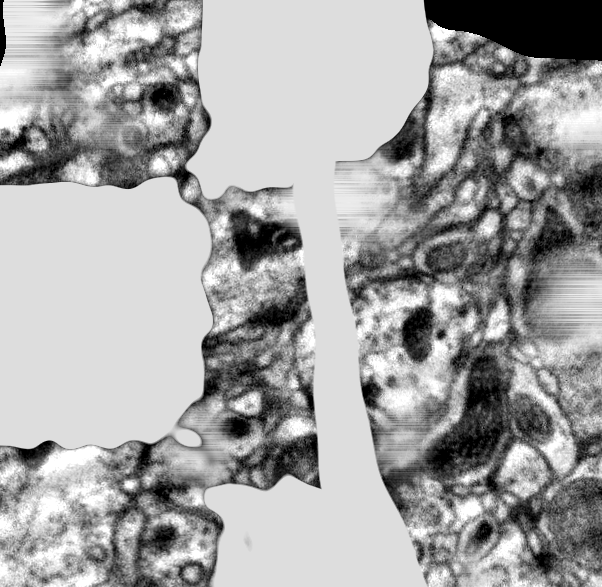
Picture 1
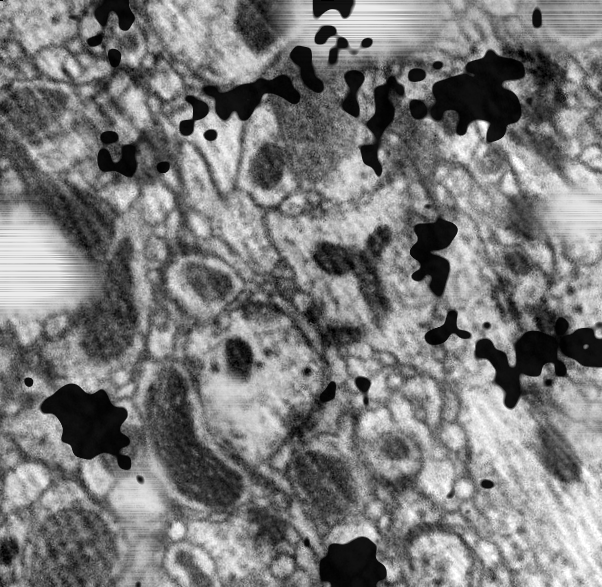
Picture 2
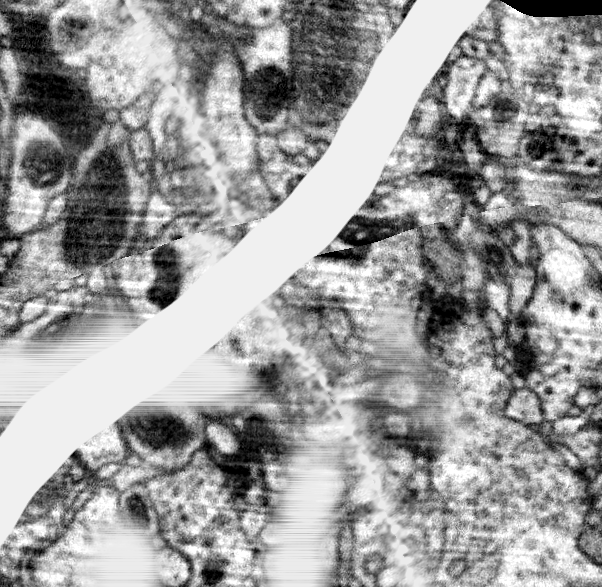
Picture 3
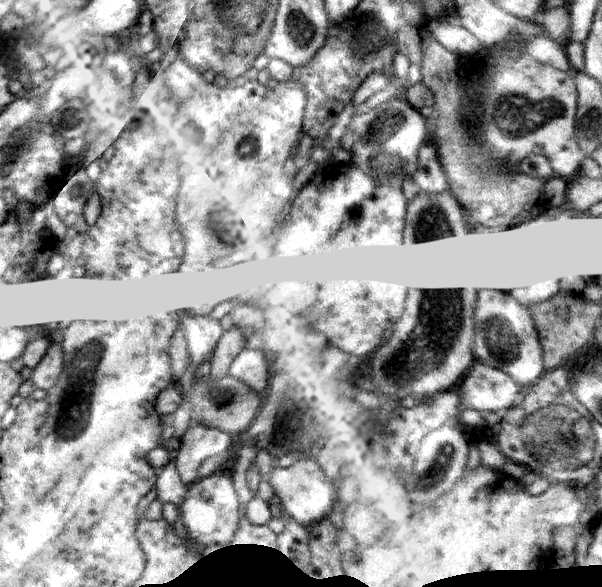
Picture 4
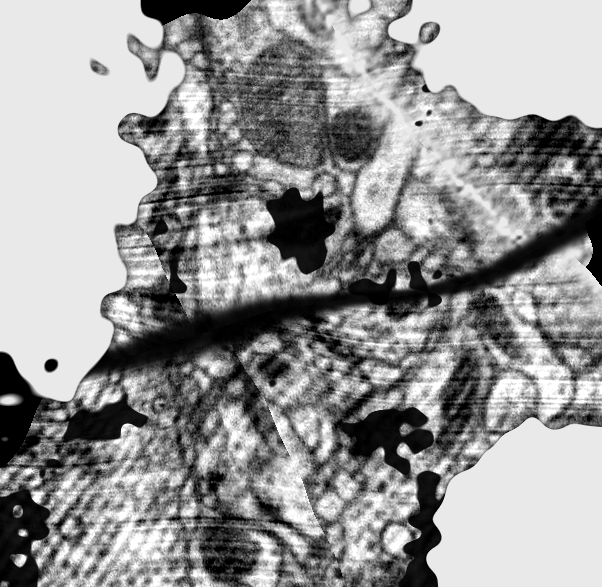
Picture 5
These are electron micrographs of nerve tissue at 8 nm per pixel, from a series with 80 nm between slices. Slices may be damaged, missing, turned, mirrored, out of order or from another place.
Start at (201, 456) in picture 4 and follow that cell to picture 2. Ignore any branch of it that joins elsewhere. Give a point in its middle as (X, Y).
(435, 481)

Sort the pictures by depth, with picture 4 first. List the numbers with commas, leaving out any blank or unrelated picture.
4, 2, 1, 3, 5

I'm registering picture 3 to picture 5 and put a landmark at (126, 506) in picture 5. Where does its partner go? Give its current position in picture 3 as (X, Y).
(501, 504)

